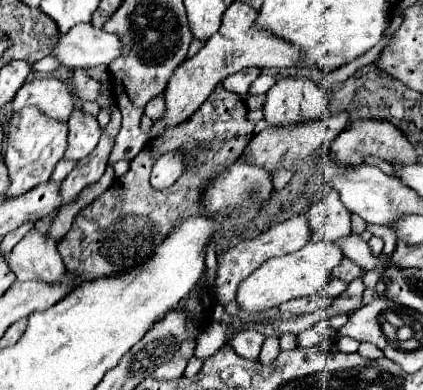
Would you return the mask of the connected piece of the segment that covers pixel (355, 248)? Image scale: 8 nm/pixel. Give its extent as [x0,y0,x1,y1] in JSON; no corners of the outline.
[336,234,384,276]

